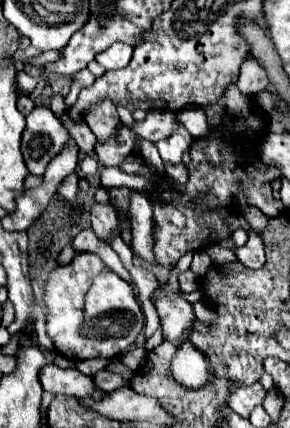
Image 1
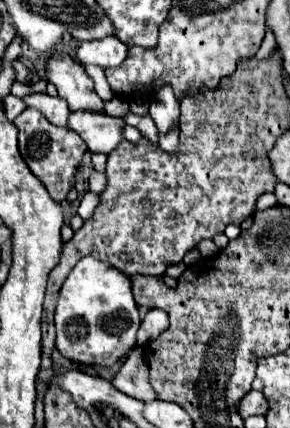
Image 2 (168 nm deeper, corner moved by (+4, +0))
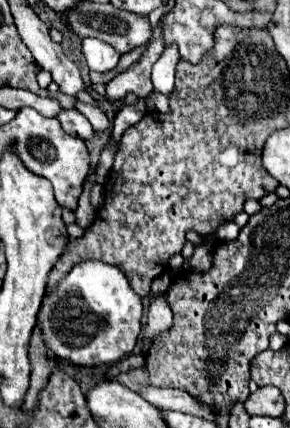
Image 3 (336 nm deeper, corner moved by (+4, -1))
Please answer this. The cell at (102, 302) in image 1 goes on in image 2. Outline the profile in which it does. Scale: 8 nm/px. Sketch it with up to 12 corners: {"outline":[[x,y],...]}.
{"outline":[[80,259],[60,289],[56,349],[112,367],[134,347],[130,277]]}

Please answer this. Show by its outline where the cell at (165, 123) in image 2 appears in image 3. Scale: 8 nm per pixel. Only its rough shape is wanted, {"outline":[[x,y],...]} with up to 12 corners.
{"outline":[[176,44],[166,46],[152,66],[154,90],[168,96],[174,90],[178,64]]}

